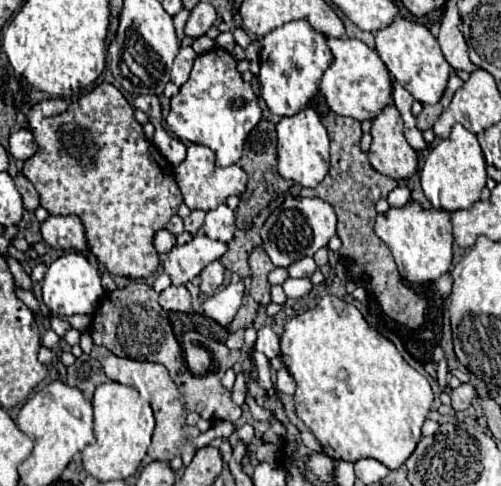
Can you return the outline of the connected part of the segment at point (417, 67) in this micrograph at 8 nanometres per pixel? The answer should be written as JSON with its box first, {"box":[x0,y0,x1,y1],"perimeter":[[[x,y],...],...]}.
{"box":[374,16,450,104],"perimeter":[[[396,16],[392,24],[380,28],[374,34],[374,40],[376,40],[378,56],[382,58],[390,74],[414,96],[414,100],[422,104],[436,104],[442,98],[450,76],[450,66],[440,50],[438,40],[432,36],[432,32],[426,26]]]}

